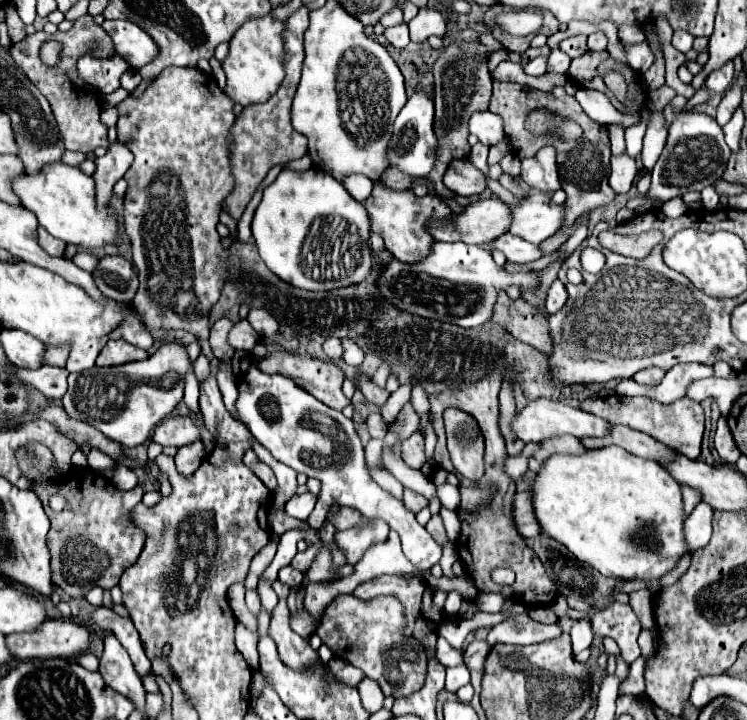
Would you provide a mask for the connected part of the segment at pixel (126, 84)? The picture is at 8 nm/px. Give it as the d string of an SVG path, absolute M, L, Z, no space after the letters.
M134 69L126 71L126 73L120 77L120 83L122 83L122 87L124 87L128 93L132 93L132 91L140 85L140 81L142 81L142 77L140 77L140 73L134 71Z

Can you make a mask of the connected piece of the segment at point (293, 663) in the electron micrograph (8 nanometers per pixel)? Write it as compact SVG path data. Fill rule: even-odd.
M274 581L274 591L280 597L278 607L272 613L272 621L270 621L270 637L276 641L280 659L284 665L288 665L290 669L296 671L306 671L306 669L314 669L320 661L318 653L308 645L308 641L300 635L296 635L290 629L288 623L288 607L286 607L286 597L290 587L282 581Z

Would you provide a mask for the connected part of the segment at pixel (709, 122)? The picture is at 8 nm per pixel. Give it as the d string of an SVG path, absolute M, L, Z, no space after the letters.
M680 113L668 129L668 143L652 169L652 185L650 191L640 199L630 199L626 207L638 209L642 205L654 207L656 201L668 201L672 197L680 197L686 191L702 191L708 185L714 185L728 163L730 149L724 143L722 127L704 113Z

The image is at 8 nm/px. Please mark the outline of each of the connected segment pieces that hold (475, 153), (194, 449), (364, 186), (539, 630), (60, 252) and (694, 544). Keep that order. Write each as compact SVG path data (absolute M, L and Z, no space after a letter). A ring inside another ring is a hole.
M476 143L476 145L470 149L468 161L470 161L474 167L478 167L480 171L486 171L486 167L488 167L486 159L488 159L488 147L482 145L482 143Z
M196 441L192 445L186 445L186 447L180 447L174 461L176 461L176 469L184 475L184 477L190 477L198 467L200 463L204 461L206 457L206 451L204 451L204 445L202 441Z
M348 175L342 179L342 185L356 201L364 201L372 191L372 181L364 175Z
M516 615L510 617L498 625L494 625L488 633L488 645L494 647L498 643L510 643L510 645L528 645L528 643L540 643L546 639L554 639L562 633L562 629L556 625L542 625L528 615Z
M38 229L38 243L40 247L50 255L50 257L64 257L64 249L66 249L66 243L52 237L48 231L44 229Z
M698 503L692 511L692 515L684 521L684 539L690 551L702 549L708 545L712 535L712 513L714 509L706 503Z

